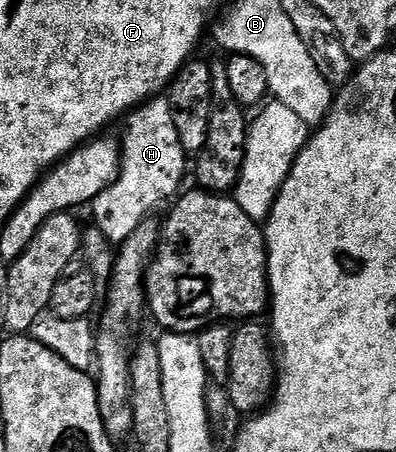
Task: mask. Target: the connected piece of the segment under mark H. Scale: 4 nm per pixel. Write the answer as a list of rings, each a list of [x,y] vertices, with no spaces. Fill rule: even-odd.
[[[153,97],[136,108],[127,122],[120,142],[122,160],[117,180],[90,203],[93,225],[115,246],[131,237],[152,212],[162,204],[168,204],[179,193],[188,160],[188,154],[180,146],[174,112],[167,97]]]

